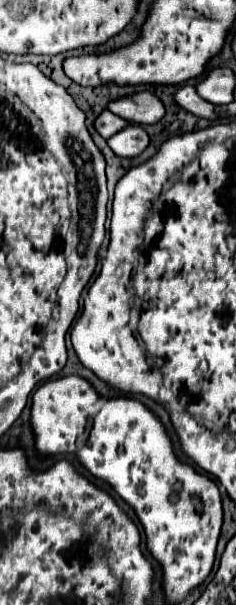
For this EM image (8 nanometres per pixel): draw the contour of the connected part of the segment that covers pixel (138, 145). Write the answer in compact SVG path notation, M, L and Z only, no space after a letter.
M129 125L123 131L115 133L107 143L119 157L137 157L147 149L149 135L141 125Z

